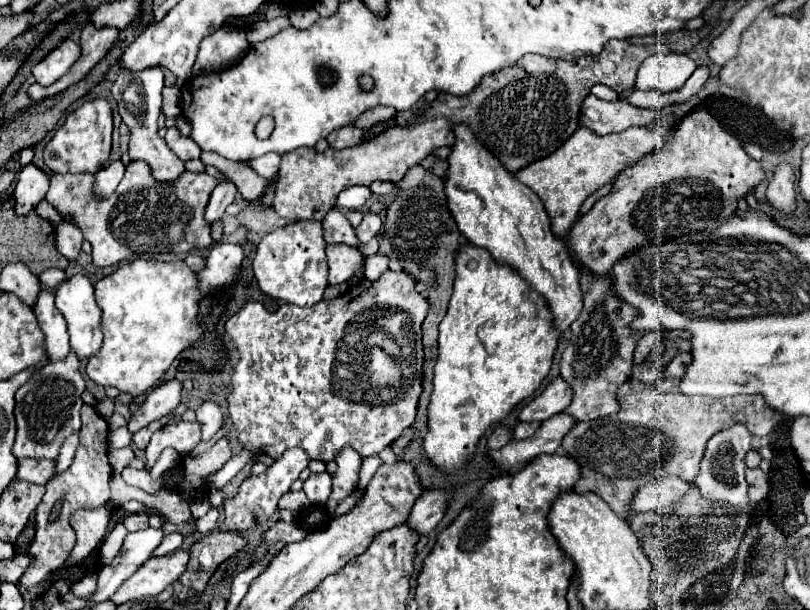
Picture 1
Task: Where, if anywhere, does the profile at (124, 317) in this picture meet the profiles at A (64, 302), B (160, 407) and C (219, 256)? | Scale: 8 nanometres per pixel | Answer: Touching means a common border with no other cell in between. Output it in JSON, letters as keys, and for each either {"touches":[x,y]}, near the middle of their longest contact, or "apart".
{"A":{"touches":[99,321]},"B":{"touches":[155,385]},"C":{"touches":[197,285]}}

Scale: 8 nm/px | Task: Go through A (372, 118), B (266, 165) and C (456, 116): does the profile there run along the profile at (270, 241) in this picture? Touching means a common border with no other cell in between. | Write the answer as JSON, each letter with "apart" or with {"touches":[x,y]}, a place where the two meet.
{"A":"apart","B":"apart","C":{"touches":[305,219]}}

